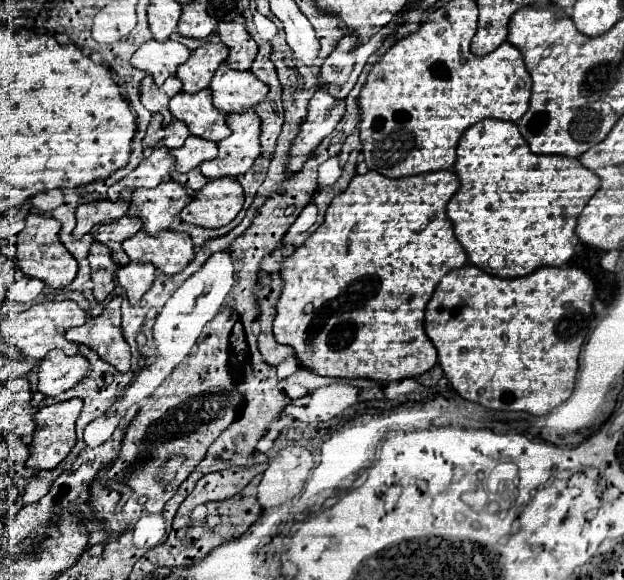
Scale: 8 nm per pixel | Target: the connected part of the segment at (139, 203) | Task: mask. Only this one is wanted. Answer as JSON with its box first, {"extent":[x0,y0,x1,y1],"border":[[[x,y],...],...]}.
{"extent":[128,182,192,234],"border":[[[162,182],[152,190],[134,190],[128,214],[144,220],[144,232],[156,234],[158,230],[172,228],[180,210],[192,200],[188,190],[178,182]]]}

